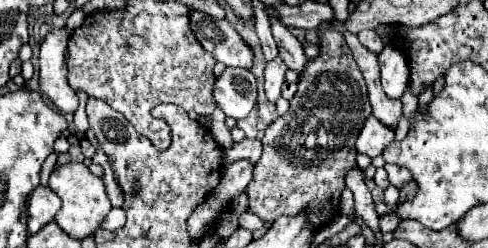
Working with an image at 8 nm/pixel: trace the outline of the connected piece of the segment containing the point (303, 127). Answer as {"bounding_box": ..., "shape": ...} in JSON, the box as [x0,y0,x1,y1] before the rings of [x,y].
{"bounding_box":[247,22,371,230],"shape":[[[331,22],[317,26],[321,52],[309,60],[299,74],[297,92],[289,110],[273,120],[263,136],[263,156],[253,168],[253,180],[247,186],[249,210],[265,222],[279,216],[307,214],[313,228],[321,230],[339,216],[339,198],[345,188],[345,176],[357,168],[355,138],[363,122],[371,116],[367,86],[353,60],[341,32]]]}

